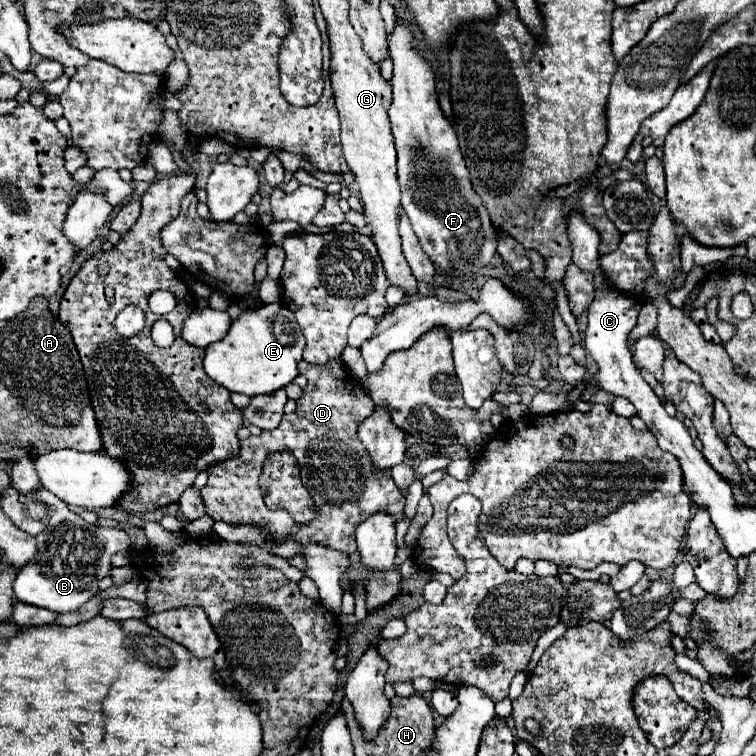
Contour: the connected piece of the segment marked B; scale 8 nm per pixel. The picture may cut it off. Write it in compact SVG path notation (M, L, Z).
M68 506L60 510L54 508L46 530L36 536L36 542L36 558L16 574L12 586L14 596L18 602L46 608L58 614L78 610L78 606L88 602L98 592L98 582L110 570L110 556L130 548L130 538L124 530L88 524Z

